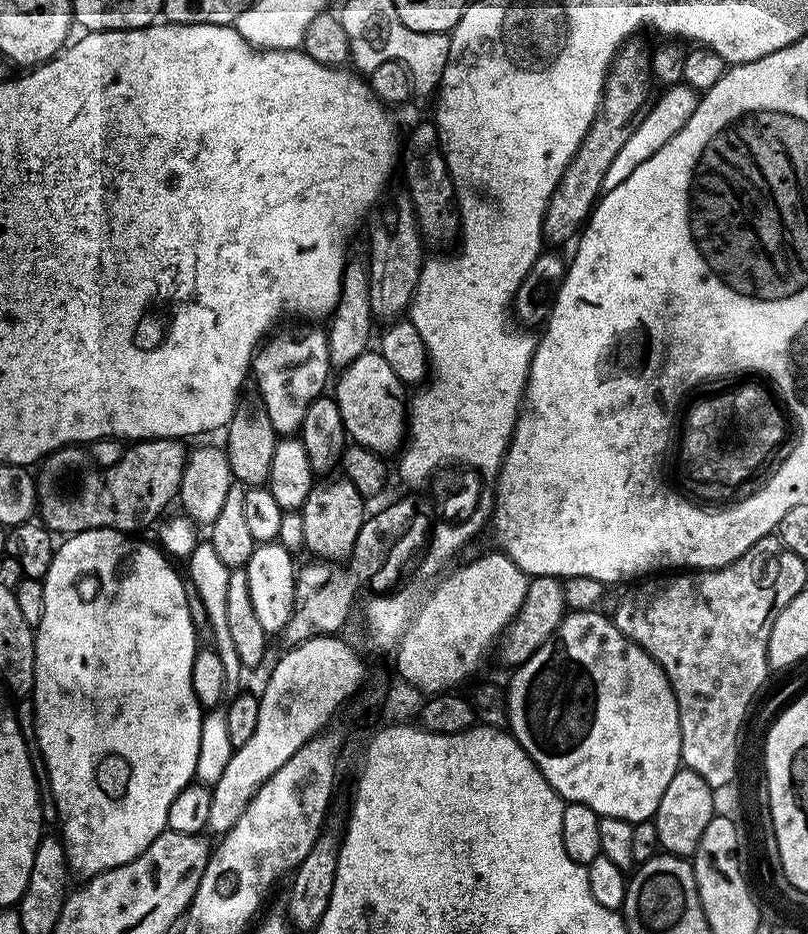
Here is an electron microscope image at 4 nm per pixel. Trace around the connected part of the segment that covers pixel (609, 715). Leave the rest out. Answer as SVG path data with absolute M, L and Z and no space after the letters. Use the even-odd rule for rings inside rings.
M569 611L563 623L556 628L556 632L541 646L538 651L519 665L512 676L512 681L506 684L508 693L508 728L526 750L526 754L538 766L538 770L550 782L550 786L569 804L585 804L590 806L600 816L622 818L631 824L641 824L644 820L652 820L658 810L658 802L662 802L662 794L666 794L666 786L670 786L670 778L680 771L680 723L678 722L678 702L674 698L674 690L658 662L646 654L633 640L628 640L618 630L618 626L611 619L603 616L603 611L590 612Z

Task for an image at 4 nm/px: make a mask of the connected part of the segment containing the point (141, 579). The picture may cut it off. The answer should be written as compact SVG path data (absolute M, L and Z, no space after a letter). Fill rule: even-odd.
M95 528L75 532L73 536L61 539L54 554L54 562L50 562L50 570L46 570L42 581L42 622L34 628L36 657L31 700L35 712L35 726L38 730L38 746L42 750L46 770L50 770L52 799L58 802L58 832L68 854L68 867L73 873L81 872L81 877L84 878L97 876L100 872L117 868L138 858L138 854L142 854L146 846L150 846L150 842L158 838L158 834L165 832L171 803L182 789L193 783L196 774L195 764L198 762L202 705L195 696L192 685L192 667L198 644L196 624L192 621L192 608L188 605L190 592L186 587L185 577L180 577L172 569L172 560L155 543L147 544L144 540L136 539L140 538L119 532L116 528Z

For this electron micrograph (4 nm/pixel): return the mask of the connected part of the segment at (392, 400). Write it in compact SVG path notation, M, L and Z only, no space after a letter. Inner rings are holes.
M369 350L354 358L354 362L343 365L341 372L344 373L336 384L334 399L338 402L338 410L342 410L345 433L351 439L353 436L359 447L377 454L399 449L406 436L406 385L394 370L390 370L390 362L386 362L379 351Z

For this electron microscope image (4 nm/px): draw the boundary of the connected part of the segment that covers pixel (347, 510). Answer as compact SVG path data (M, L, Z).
M317 479L303 508L299 511L302 514L304 545L307 551L312 551L311 555L316 558L344 562L354 550L355 538L366 519L366 511L364 512L366 498L356 489L352 480L339 479Z

